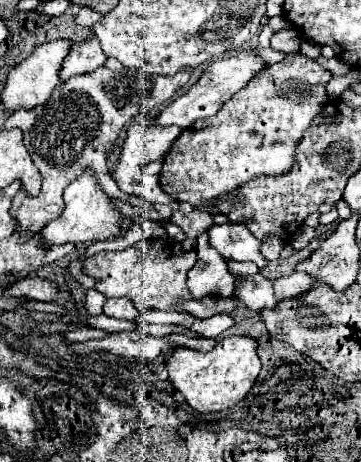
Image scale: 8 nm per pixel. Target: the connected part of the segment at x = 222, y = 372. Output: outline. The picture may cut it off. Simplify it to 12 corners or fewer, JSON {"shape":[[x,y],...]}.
{"shape":[[258,341],[172,349],[172,385],[198,413],[234,407],[258,373]]}

